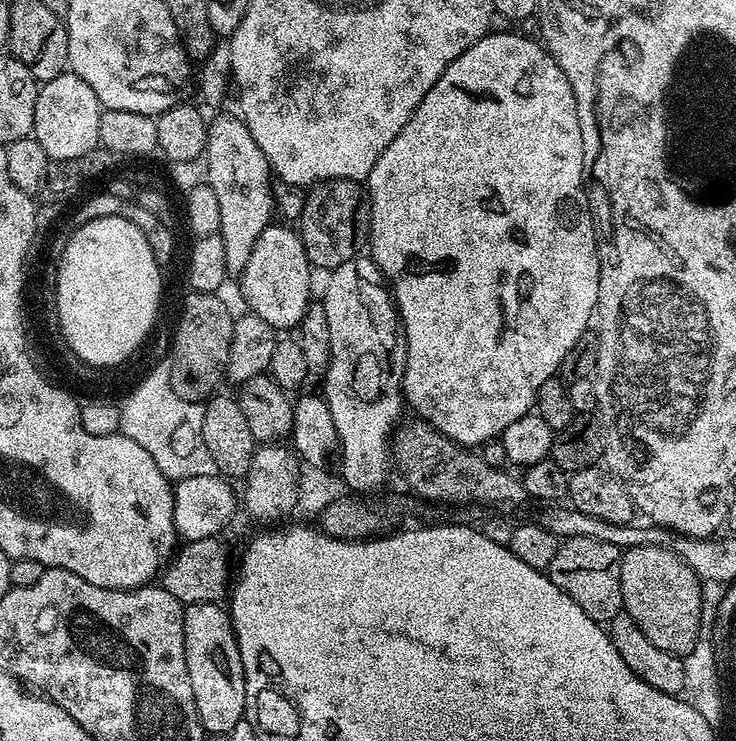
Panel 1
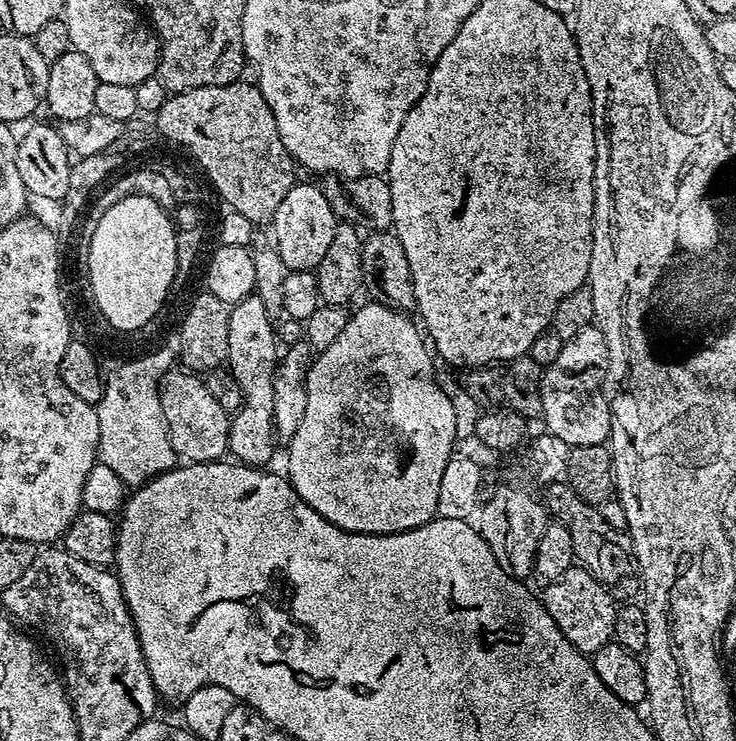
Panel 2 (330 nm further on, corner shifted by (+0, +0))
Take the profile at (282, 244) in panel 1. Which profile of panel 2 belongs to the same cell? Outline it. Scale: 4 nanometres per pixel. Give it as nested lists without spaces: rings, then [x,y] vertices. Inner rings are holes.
[[[303,182],[293,184],[290,194],[282,198],[282,206],[278,206],[276,216],[270,222],[270,229],[276,235],[275,255],[285,264],[288,272],[315,270],[334,239],[337,223],[334,210],[330,210],[330,202],[326,202],[326,194],[319,186]]]

